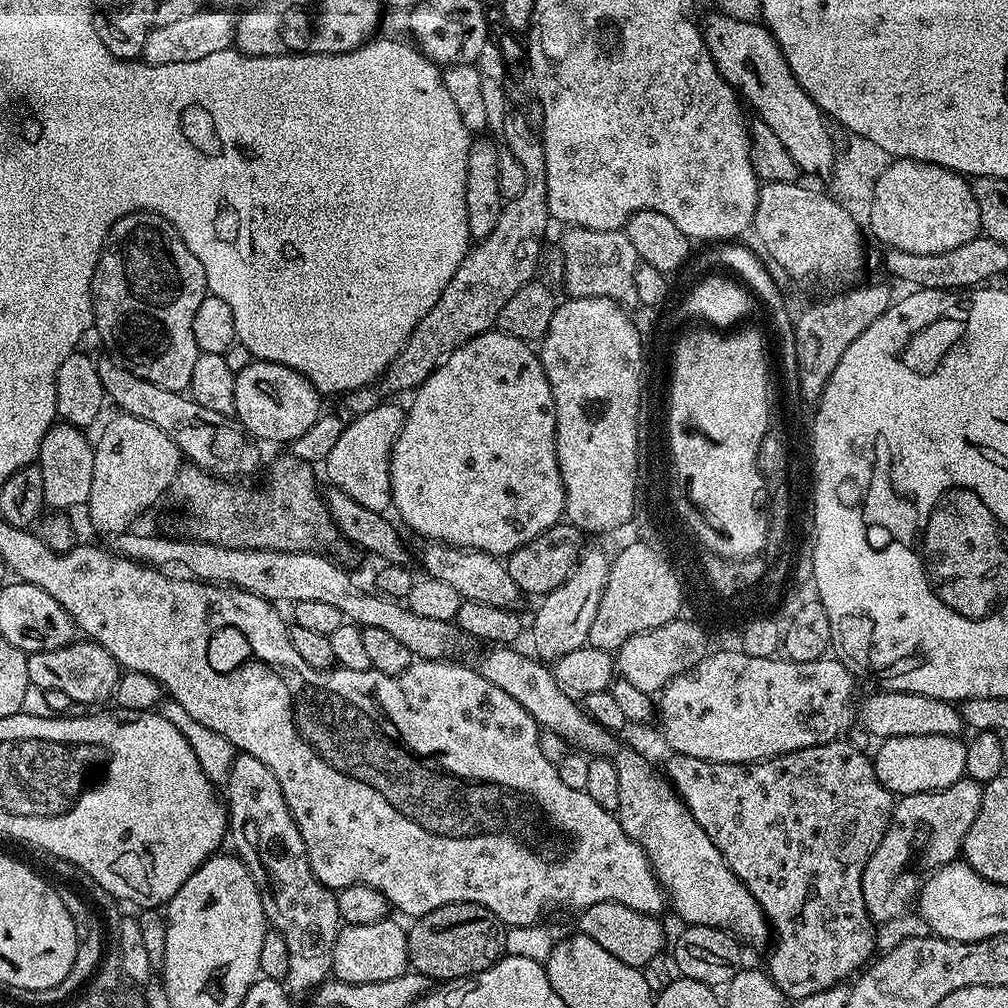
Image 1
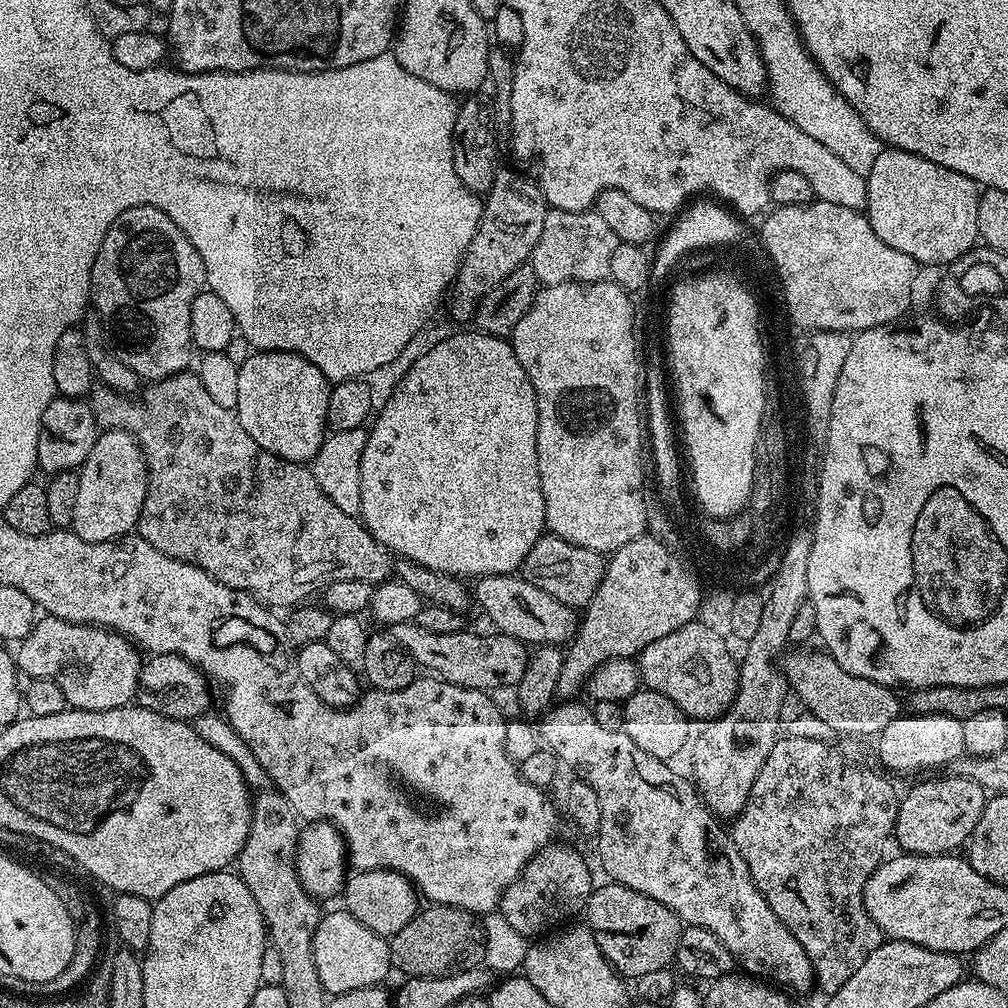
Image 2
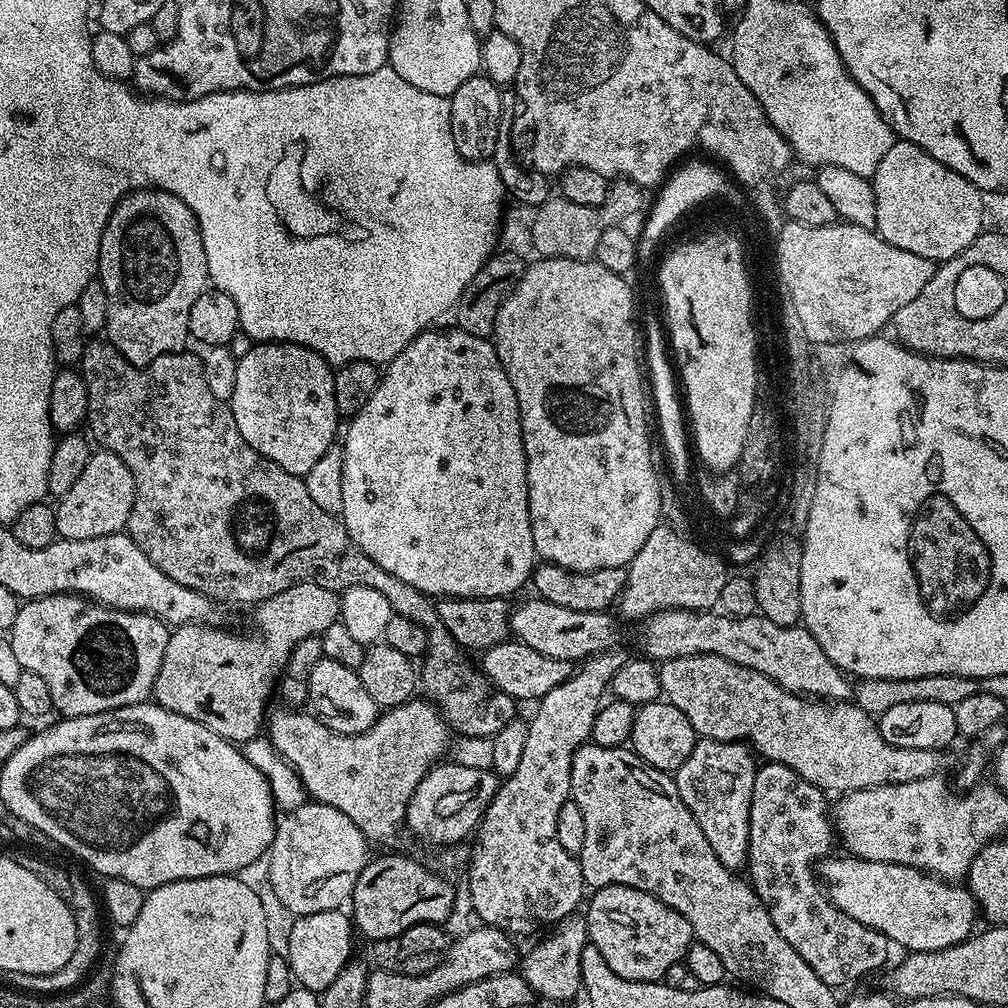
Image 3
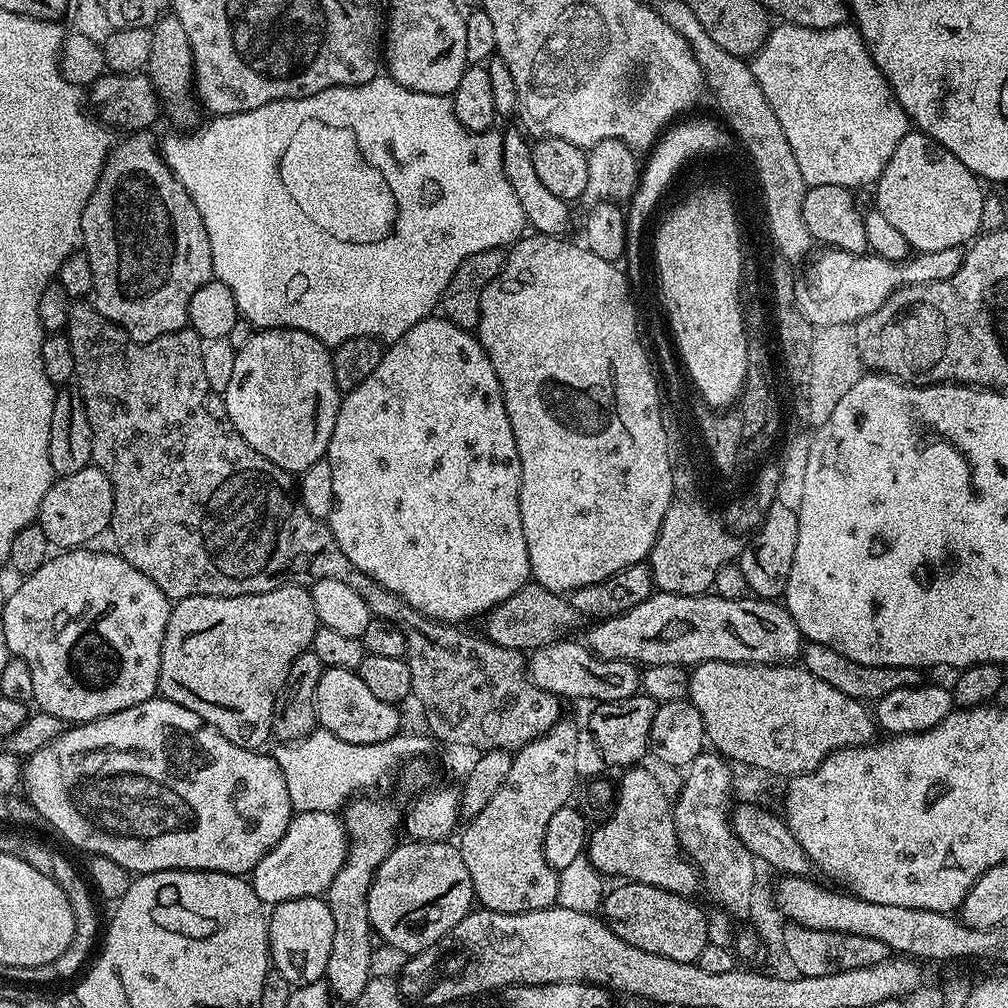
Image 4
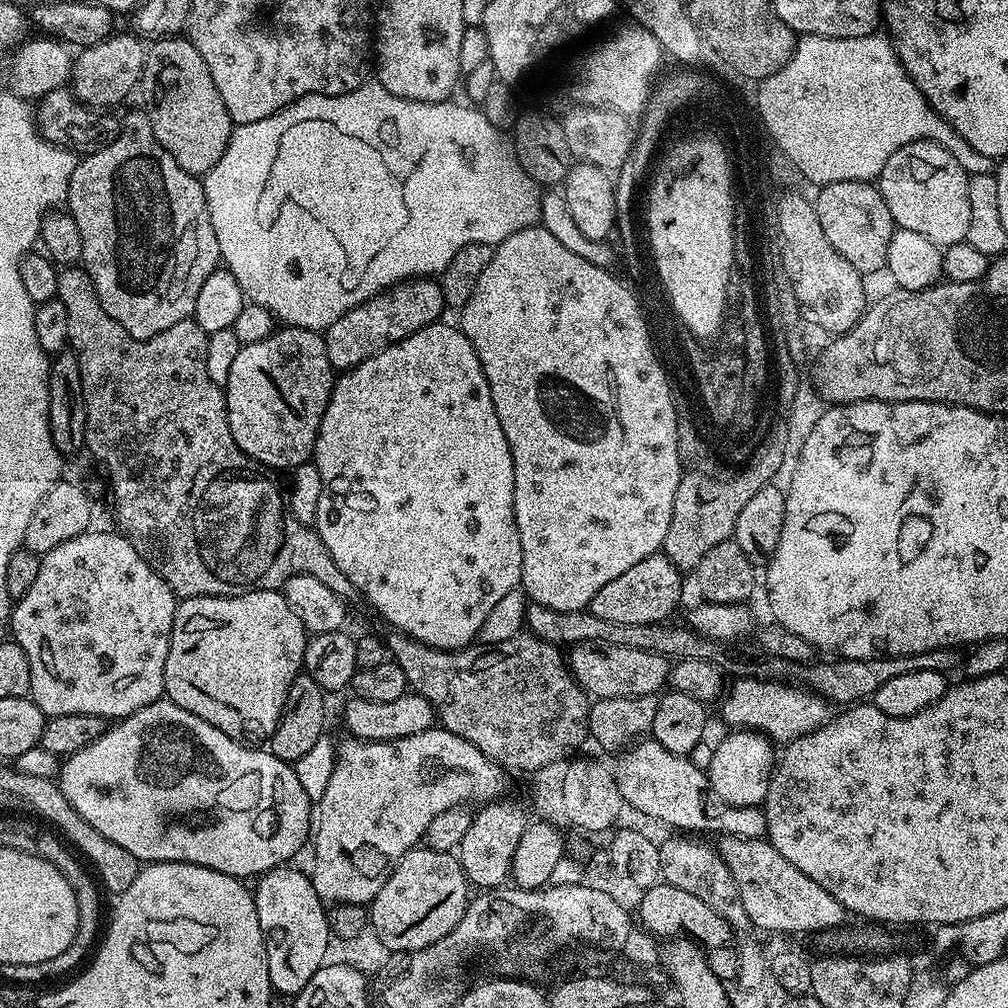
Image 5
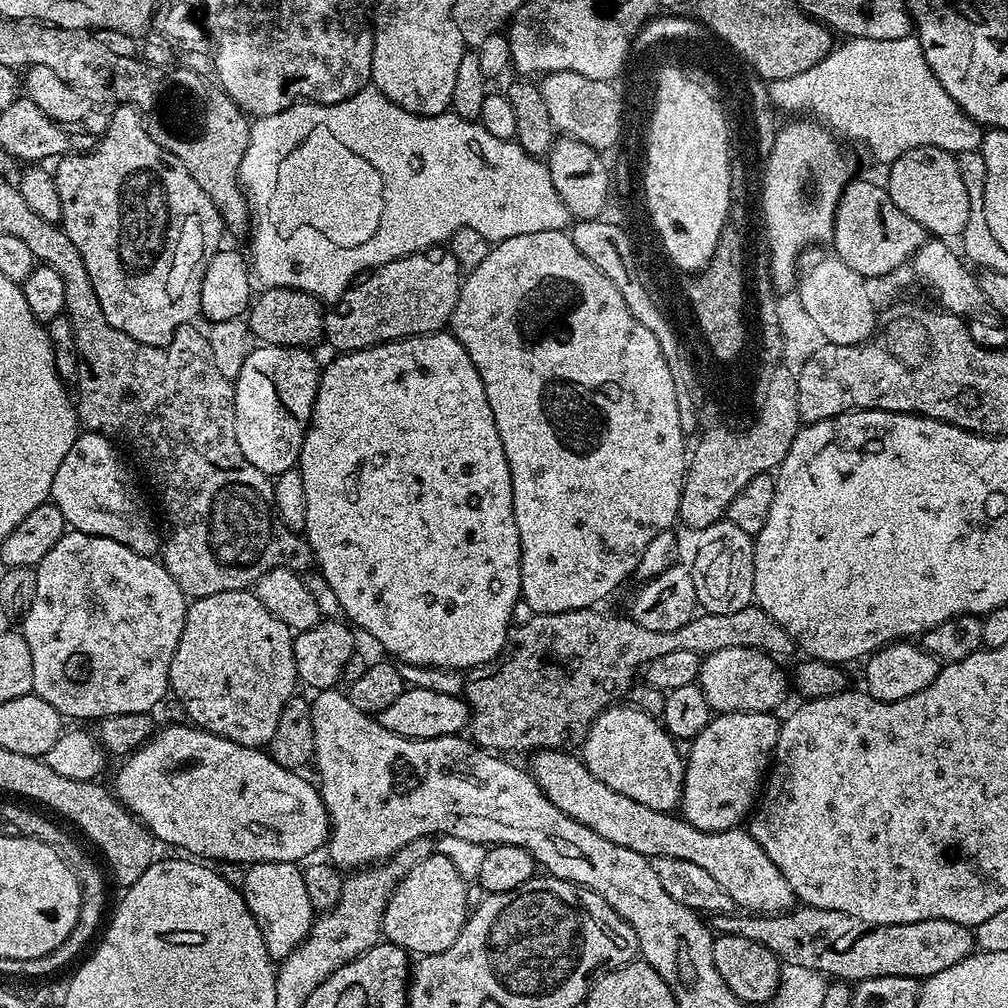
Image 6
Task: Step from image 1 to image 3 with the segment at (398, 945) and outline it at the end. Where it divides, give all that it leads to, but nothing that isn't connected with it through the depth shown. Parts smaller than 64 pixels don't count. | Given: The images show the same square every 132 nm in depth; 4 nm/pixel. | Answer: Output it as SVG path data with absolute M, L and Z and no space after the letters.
M330 909L322 913L297 916L292 922L292 929L288 932L288 952L286 951L292 979L299 987L309 988L317 994L322 993L353 957L353 921L347 911Z

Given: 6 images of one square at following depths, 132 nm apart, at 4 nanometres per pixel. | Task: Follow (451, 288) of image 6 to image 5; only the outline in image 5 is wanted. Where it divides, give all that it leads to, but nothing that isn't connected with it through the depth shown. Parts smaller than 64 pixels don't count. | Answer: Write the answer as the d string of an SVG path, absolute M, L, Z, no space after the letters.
M432 278L406 280L394 288L387 288L352 312L347 312L323 333L326 358L334 370L347 370L366 358L386 350L394 342L437 323L440 311L445 311L444 295L439 283Z

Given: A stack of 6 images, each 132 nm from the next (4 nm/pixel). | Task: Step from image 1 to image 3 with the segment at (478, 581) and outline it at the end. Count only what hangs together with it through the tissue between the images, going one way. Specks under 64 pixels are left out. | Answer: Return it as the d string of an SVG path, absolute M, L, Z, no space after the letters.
M531 599L517 608L515 605L510 612L511 635L520 643L530 646L530 650L538 650L538 654L546 654L550 658L579 662L595 656L597 652L606 652L617 647L617 617L611 611L566 610L566 606L554 606L554 602Z

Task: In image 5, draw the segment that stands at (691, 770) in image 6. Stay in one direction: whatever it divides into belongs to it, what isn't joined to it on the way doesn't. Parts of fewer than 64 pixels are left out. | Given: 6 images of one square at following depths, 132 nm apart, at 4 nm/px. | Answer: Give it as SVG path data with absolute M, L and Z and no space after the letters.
M749 729L734 730L727 734L726 739L714 746L712 764L706 771L709 789L715 799L717 796L727 807L759 807L768 793L776 764L775 747L768 737Z

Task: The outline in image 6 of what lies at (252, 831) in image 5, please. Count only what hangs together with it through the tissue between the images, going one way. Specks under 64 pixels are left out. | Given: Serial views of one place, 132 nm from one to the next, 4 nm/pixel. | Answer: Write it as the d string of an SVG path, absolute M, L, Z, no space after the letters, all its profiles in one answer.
M191 723L172 724L169 728L162 727L155 734L148 737L143 745L123 761L124 764L116 772L116 788L114 795L128 811L134 813L141 822L148 827L157 841L169 844L172 848L181 848L181 853L192 858L199 858L204 862L216 862L212 860L225 860L228 864L244 864L251 866L265 860L266 862L286 862L296 864L307 861L316 851L323 849L328 843L328 811L320 797L320 789L312 780L304 780L299 771L289 770L278 766L267 751L258 748L247 748L241 744L230 742L221 736L215 736L213 732L206 732L202 728L193 726Z

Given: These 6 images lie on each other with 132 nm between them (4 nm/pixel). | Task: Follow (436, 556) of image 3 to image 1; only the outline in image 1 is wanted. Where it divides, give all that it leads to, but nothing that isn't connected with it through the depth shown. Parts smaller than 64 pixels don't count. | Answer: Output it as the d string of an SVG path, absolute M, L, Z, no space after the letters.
M489 330L478 334L458 350L454 350L441 368L426 378L411 397L412 405L407 405L404 425L392 447L390 458L390 486L392 487L392 508L400 515L399 523L405 529L417 532L428 542L451 544L454 548L473 548L491 556L507 558L511 552L529 544L538 534L555 524L564 516L564 487L562 474L556 457L556 411L554 394L542 370L542 362L531 343L514 338L499 330Z

